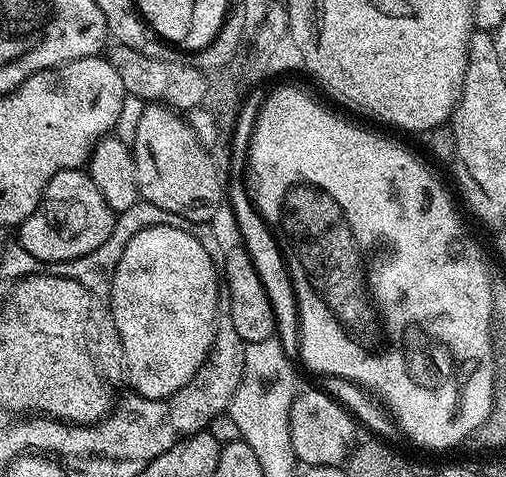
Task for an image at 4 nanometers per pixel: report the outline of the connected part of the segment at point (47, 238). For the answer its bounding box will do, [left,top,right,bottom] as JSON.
[17,169,116,263]

